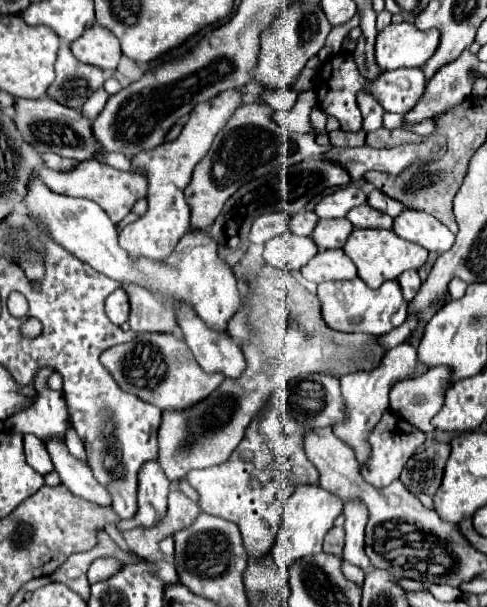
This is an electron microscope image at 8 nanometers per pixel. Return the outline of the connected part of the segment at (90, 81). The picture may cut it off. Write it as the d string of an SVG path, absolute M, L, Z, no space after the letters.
M61 42L55 72L57 72L57 78L49 86L47 96L73 110L81 110L87 96L95 94L105 82L103 70L73 58L69 44L65 42Z

